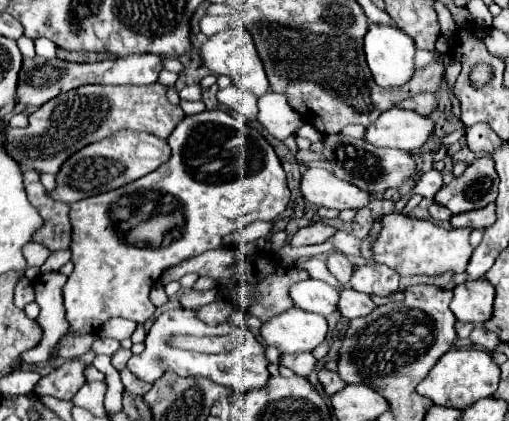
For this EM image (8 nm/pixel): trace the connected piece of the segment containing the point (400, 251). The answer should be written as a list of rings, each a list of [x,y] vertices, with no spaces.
[[[401,213],[383,215],[381,231],[377,233],[371,245],[371,261],[395,269],[401,277],[411,277],[411,275],[435,277],[447,271],[463,273],[473,253],[473,247],[469,245],[469,235],[471,229],[453,229],[453,227],[445,229],[433,221],[415,219]]]

